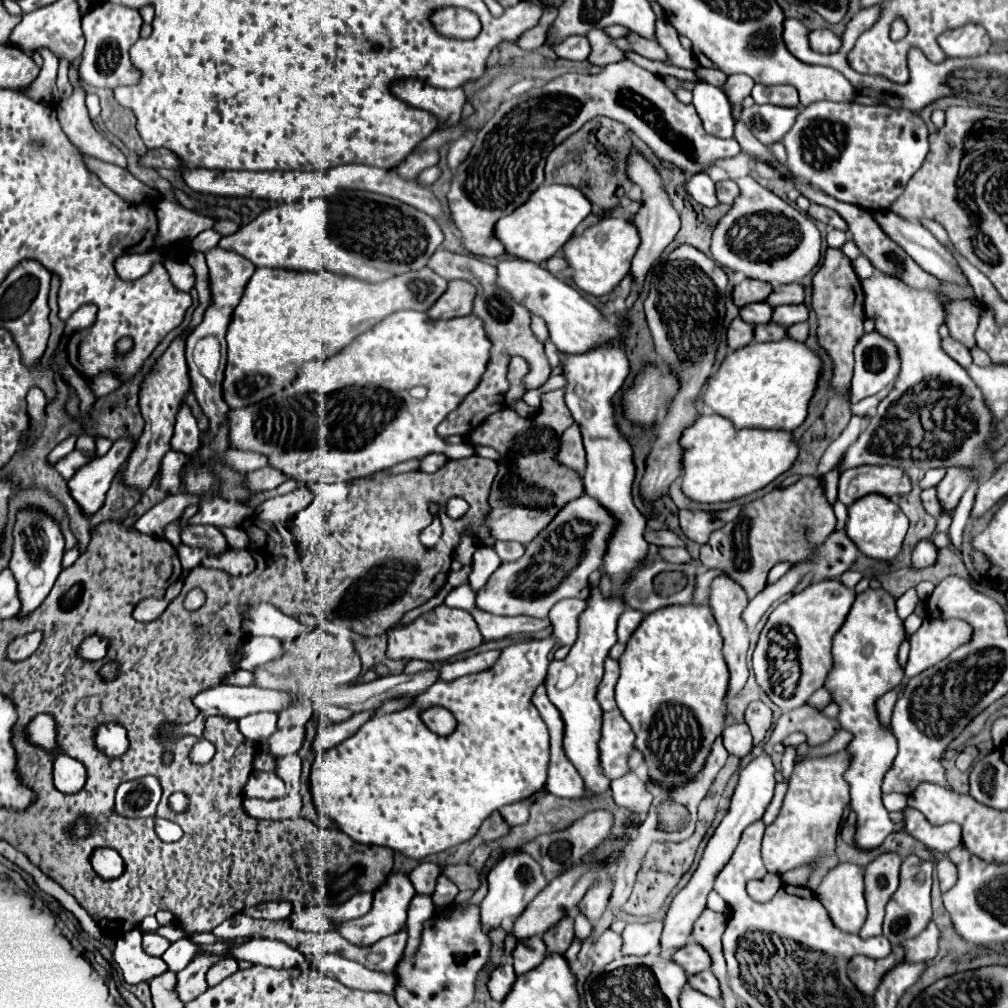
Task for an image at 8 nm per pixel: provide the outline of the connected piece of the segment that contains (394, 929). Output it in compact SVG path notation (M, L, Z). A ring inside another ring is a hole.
M390 873L384 887L380 887L374 893L374 905L372 905L370 913L360 919L354 919L352 923L344 923L344 927L340 927L340 935L344 935L348 941L352 941L356 945L372 945L372 943L380 941L382 937L402 931L406 925L406 911L408 911L412 897L414 897L414 891L412 891L412 883L410 883L408 875Z

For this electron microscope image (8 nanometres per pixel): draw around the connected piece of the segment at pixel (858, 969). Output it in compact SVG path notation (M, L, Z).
M854 957L850 959L848 965L850 979L866 995L872 995L878 989L884 973L890 969L892 967L882 967L882 959L868 959L868 957Z

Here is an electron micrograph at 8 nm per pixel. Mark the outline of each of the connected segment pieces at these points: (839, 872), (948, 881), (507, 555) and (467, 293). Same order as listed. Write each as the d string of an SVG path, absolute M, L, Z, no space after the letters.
M840 863L829 871L816 891L832 921L844 929L858 933L867 917L864 896L864 873L852 863Z
M942 857L936 865L940 890L944 893L956 883L956 865L948 857Z
M498 541L494 549L502 561L516 561L526 551L526 547L522 543L516 543L516 541Z
M454 279L448 285L448 291L436 301L436 307L428 311L432 319L452 319L472 313L472 303L476 297L476 287L470 281Z

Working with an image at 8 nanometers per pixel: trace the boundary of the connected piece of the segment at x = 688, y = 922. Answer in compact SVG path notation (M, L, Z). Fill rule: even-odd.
M762 753L762 755L754 757L754 759L740 771L740 781L738 781L736 791L734 791L734 795L732 795L732 803L730 803L730 809L728 809L726 817L722 819L722 823L716 827L714 835L710 837L710 841L708 841L708 845L706 845L706 849L704 849L704 855L702 855L696 871L692 873L688 885L686 885L682 891L678 891L678 895L676 895L676 897L672 899L672 903L670 903L670 909L668 909L666 919L664 919L662 939L660 939L660 941L662 941L662 951L666 951L666 949L680 949L680 947L686 945L686 937L692 933L694 921L700 917L700 913L702 913L704 907L706 907L706 897L708 897L708 893L710 893L712 887L714 887L714 879L716 879L718 873L724 869L724 865L728 863L732 851L736 849L736 845L738 845L738 841L740 841L742 831L744 831L750 823L762 819L766 807L770 805L770 803L764 803L762 799L774 795L774 785L776 785L774 773L776 773L776 769L774 769L772 759L770 759L768 753Z

